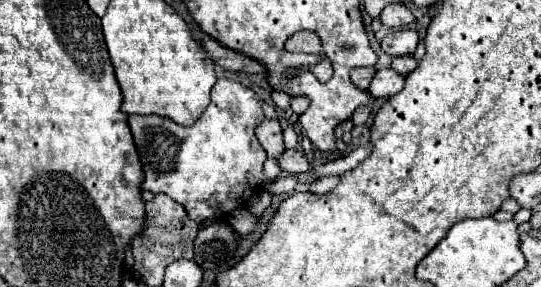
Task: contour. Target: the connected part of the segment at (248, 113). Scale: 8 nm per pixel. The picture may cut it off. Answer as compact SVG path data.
M220 78L214 84L210 106L196 120L196 124L188 128L178 126L176 122L160 116L128 118L144 166L144 174L148 176L148 190L162 192L172 200L176 200L178 204L182 204L188 216L198 224L204 224L206 220L214 220L214 218L226 218L232 210L242 208L252 198L252 194L262 190L262 180L264 180L262 164L266 160L266 152L260 146L258 138L254 136L254 130L262 120L264 120L264 112L262 112L260 96L250 88L226 78Z

